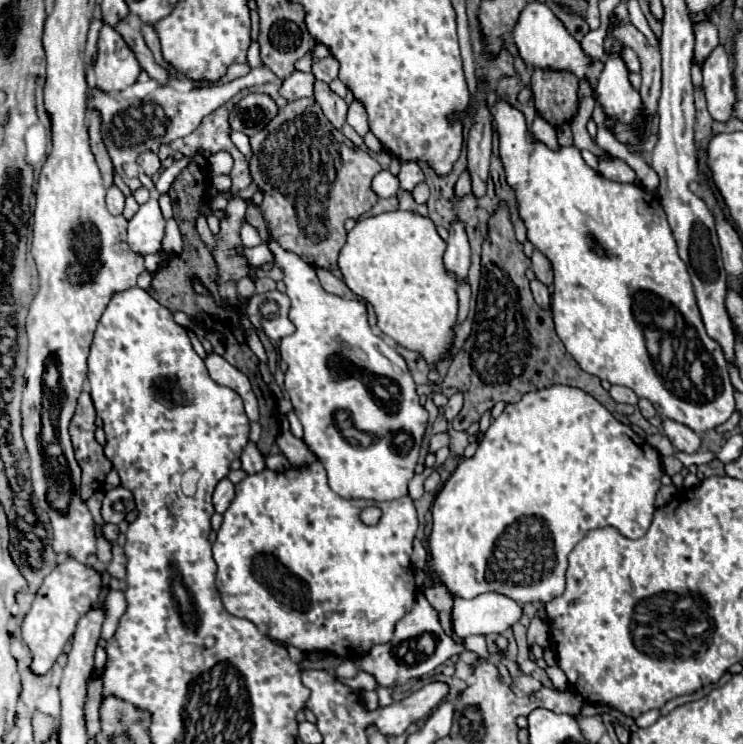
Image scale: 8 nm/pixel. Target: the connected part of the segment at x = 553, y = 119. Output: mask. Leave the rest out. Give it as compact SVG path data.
M544 72L532 74L534 108L554 128L570 122L578 112L578 80L568 72Z

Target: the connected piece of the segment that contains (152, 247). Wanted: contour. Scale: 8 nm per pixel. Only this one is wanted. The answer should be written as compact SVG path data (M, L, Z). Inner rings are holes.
M150 198L146 204L140 206L140 210L128 222L128 244L130 244L130 248L142 256L146 256L146 254L170 256L162 248L164 226L166 226L166 220L160 212L158 200Z

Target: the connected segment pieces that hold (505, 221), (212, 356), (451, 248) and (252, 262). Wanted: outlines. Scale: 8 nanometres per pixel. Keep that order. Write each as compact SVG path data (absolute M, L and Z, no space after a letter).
M500 202L498 210L494 210L488 220L488 234L482 244L482 280L472 334L464 342L462 350L452 358L448 374L442 380L444 386L456 386L464 394L464 406L452 420L452 426L456 430L466 430L496 402L518 402L522 398L520 384L524 384L524 394L552 384L582 388L610 412L630 416L634 406L614 402L600 386L600 378L582 372L582 368L566 352L554 332L552 308L544 310L532 298L530 282L526 278L528 268L530 258L524 254L522 244L514 236L508 204Z
M208 352L206 354L206 368L212 376L212 380L220 386L228 386L234 392L240 394L240 398L244 400L244 408L246 408L246 416L254 422L258 420L258 402L256 396L252 392L250 380L246 374L242 374L240 370L236 370L232 364L228 364L220 354L216 352Z
M454 218L450 222L448 234L450 236L448 236L448 248L444 252L444 264L448 272L456 274L458 280L464 280L470 268L470 244L468 244L464 222Z
M260 244L260 246L254 246L254 248L240 246L240 250L242 250L248 266L252 266L252 268L258 268L258 266L262 266L262 264L266 264L266 262L272 260L272 254L270 254L270 250L268 250L266 244Z

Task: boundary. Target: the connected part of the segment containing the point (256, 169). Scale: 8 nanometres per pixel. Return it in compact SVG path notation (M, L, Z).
M314 98L288 102L278 110L278 116L266 126L266 130L260 130L250 138L250 146L254 152L250 160L250 174L258 188L264 192L262 212L276 240L282 244L282 248L298 254L310 266L336 270L340 248L346 242L344 220L360 218L378 200L370 188L370 182L382 170L380 164L368 152L356 148L340 130L330 126Z

